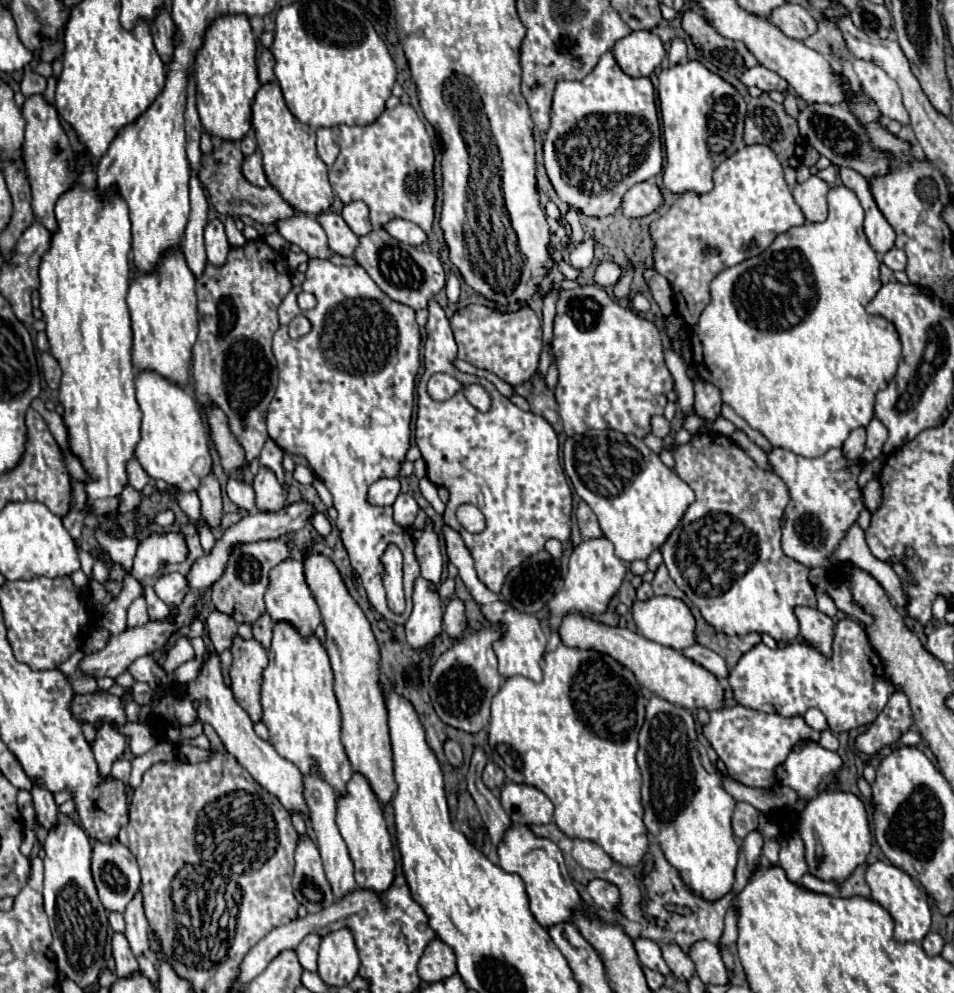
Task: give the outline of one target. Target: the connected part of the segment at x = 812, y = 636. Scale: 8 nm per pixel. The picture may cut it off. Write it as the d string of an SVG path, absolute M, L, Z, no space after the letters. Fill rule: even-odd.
M798 605L794 609L798 623L800 623L800 635L810 643L820 649L820 653L832 653L832 629L834 629L834 619L824 615L818 609L812 607L802 607Z

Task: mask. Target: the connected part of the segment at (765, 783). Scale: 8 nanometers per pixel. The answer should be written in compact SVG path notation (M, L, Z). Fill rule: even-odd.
M742 705L724 707L720 711L710 713L710 723L702 729L704 737L710 741L712 749L726 763L728 773L734 781L746 787L764 787L770 789L776 779L772 777L776 765L788 757L792 745L800 741L800 737L808 737L812 741L820 739L820 733L806 725L802 717L780 717L778 713L760 713Z

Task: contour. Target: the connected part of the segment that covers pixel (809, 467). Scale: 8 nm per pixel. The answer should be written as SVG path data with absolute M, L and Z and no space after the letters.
M774 447L768 455L768 465L790 491L790 501L784 509L782 525L782 549L788 557L806 567L820 567L834 581L844 581L848 569L856 565L850 561L836 561L834 551L846 537L848 529L858 521L864 509L862 489L858 487L858 475L862 471L860 461L848 461L842 449L828 449L822 457L808 459L794 455L782 447Z

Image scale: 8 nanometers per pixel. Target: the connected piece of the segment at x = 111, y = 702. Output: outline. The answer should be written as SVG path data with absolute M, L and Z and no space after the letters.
M96 693L92 697L76 697L72 711L78 719L82 721L116 721L116 723L126 723L124 717L124 705L118 697L106 695L106 693Z

